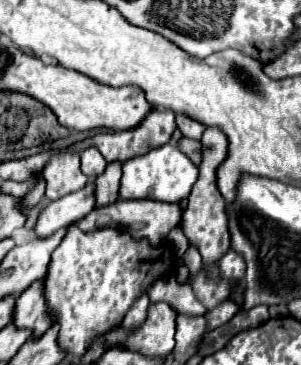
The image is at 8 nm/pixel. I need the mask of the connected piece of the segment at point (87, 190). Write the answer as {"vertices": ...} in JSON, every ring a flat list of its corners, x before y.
{"vertices":[[87,183,81,191,71,193,67,197,61,197,57,201,51,201,49,207,45,207,35,223,37,237,45,239,53,235,59,229,65,229,67,225,83,219,89,211,95,207,95,193,93,183]]}

